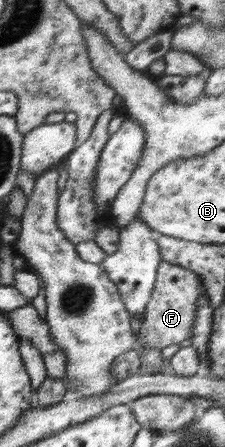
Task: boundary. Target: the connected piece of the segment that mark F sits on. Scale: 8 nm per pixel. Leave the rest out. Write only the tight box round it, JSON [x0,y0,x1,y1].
[136,262,199,350]

